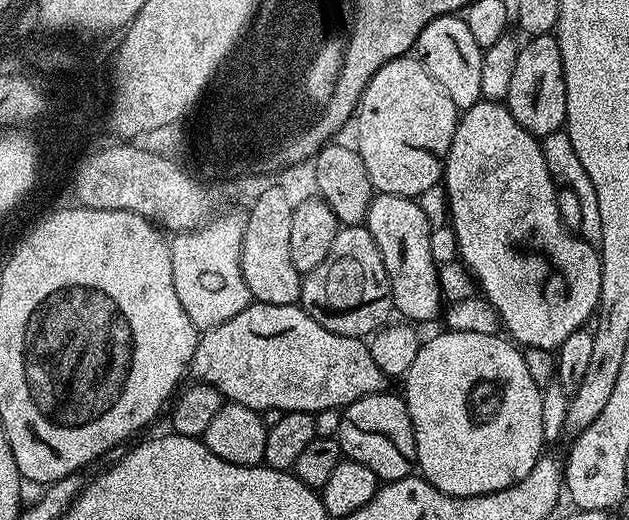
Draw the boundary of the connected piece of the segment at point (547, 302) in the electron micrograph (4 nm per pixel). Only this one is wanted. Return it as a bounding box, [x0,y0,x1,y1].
[443,99,601,351]

